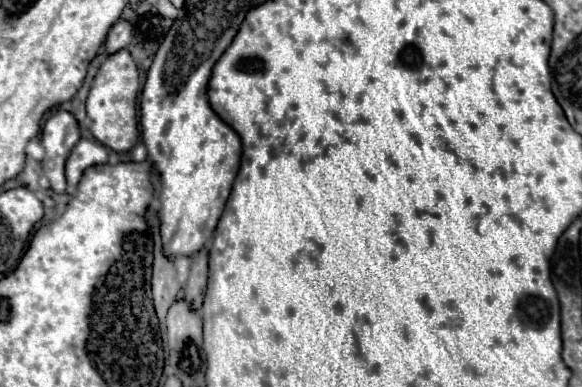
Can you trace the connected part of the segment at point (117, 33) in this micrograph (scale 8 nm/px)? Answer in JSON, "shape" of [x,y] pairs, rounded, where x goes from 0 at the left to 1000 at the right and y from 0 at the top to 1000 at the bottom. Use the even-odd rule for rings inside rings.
{"shape":[[[199,54],[179,106],[179,121],[182,121],[182,137],[192,142],[206,127],[213,127],[220,111],[223,111],[223,85],[227,85],[227,65],[220,54]]]}

